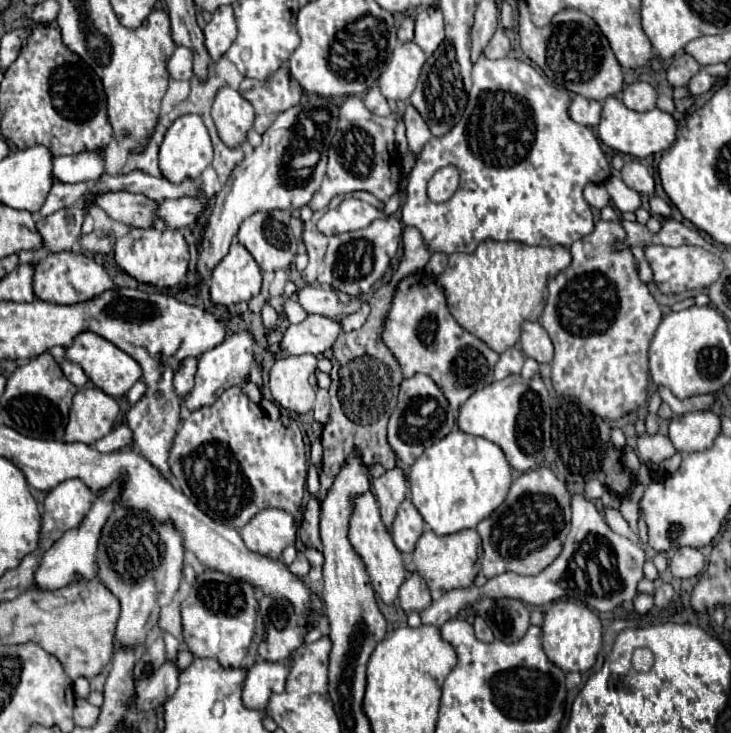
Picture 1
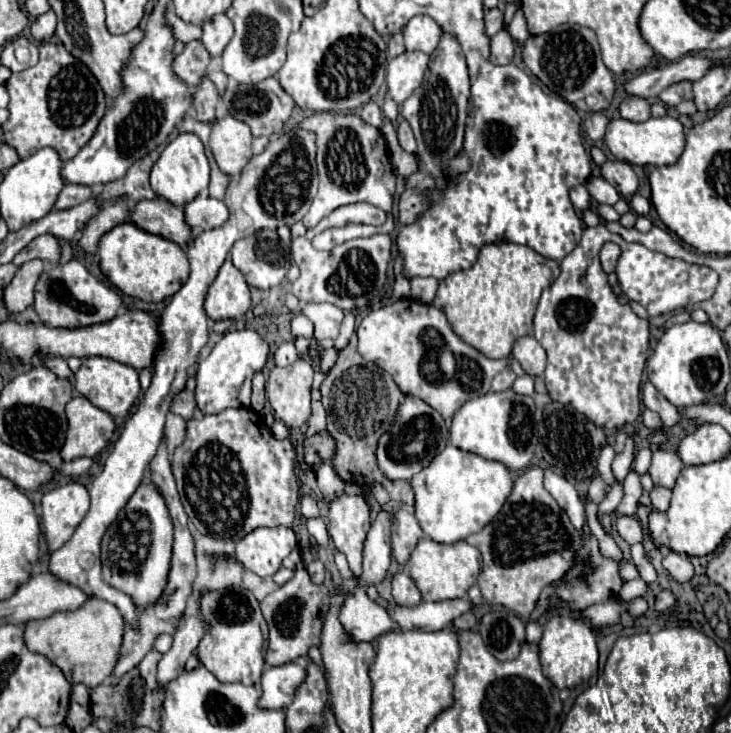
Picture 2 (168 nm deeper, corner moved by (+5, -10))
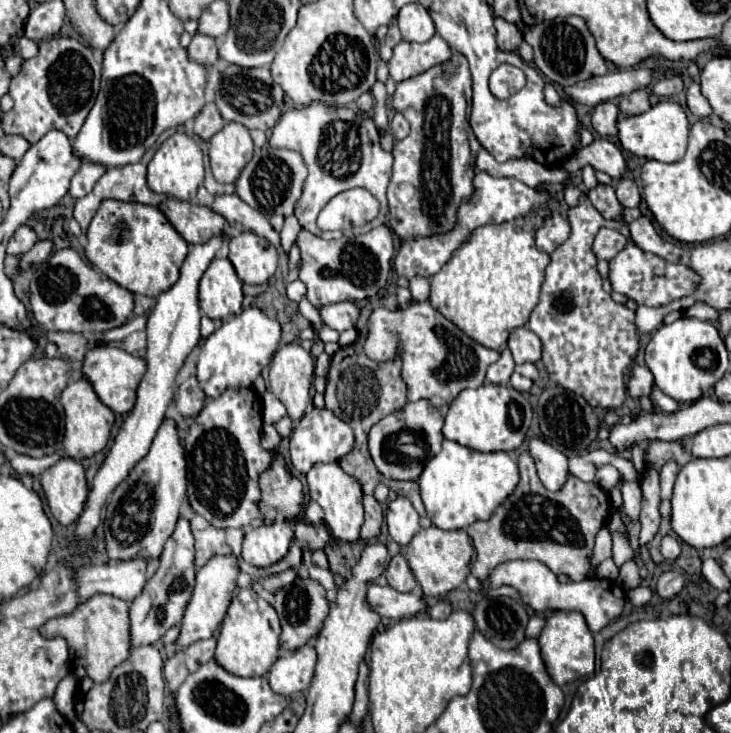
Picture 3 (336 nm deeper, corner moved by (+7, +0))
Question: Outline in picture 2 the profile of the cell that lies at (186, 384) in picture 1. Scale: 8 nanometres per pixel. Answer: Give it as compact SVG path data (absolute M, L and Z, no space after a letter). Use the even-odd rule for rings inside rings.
M188 376L184 390L180 390L180 392L174 396L174 400L172 400L172 406L170 406L170 412L172 412L172 414L178 414L178 416L182 416L182 418L186 418L186 420L192 418L192 412L196 410L194 386L196 386L194 376Z

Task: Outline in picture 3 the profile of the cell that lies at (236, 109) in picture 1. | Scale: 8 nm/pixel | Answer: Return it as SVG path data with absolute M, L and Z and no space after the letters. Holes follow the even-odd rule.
M226 124L210 140L212 174L222 184L234 184L252 156L254 144L248 128L242 124Z

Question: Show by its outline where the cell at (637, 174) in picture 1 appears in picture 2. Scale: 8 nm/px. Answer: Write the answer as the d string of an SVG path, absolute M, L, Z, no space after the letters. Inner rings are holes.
M608 160L602 166L602 176L622 194L622 198L630 198L638 190L638 176L628 162L620 162L620 160L610 162Z

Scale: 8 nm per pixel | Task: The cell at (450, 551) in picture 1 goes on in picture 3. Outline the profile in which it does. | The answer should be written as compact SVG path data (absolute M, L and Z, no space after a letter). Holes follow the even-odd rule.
M436 526L422 528L412 542L408 544L406 560L408 566L422 586L424 596L444 596L450 590L464 584L466 576L470 574L470 560L474 554L472 538L466 534L466 530L440 530Z

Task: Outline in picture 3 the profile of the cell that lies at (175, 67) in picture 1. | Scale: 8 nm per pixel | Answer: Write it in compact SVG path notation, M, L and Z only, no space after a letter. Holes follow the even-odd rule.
M196 34L192 38L192 44L188 46L188 54L192 60L200 62L200 64L214 64L218 60L218 48L216 48L216 40L212 36L204 36L204 34Z

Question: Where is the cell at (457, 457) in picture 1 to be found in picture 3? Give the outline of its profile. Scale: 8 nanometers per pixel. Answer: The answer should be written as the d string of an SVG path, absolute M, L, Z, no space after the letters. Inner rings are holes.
M452 440L442 442L440 454L424 466L418 480L428 518L442 530L460 530L468 528L476 520L488 520L516 490L518 482L518 466L508 452L478 452Z

